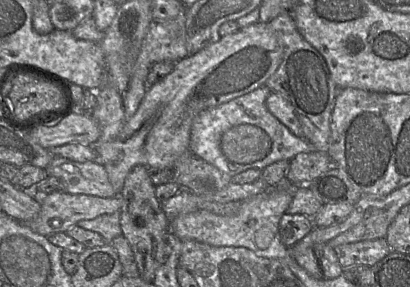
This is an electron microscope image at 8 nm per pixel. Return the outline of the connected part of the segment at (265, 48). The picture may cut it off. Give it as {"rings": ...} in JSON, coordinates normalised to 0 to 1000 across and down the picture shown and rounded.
{"rings":[[[627,77],[585,98],[578,111],[507,157],[473,192],[427,216],[422,247],[388,286],[359,303],[356,328],[329,397],[307,415],[285,481],[259,498],[229,502],[234,554],[251,575],[266,631],[293,679],[312,603],[334,575],[359,585],[417,585],[434,547],[463,526],[463,463],[473,411],[495,383],[522,376],[593,334],[644,296],[688,213],[688,171],[656,87]]]}

